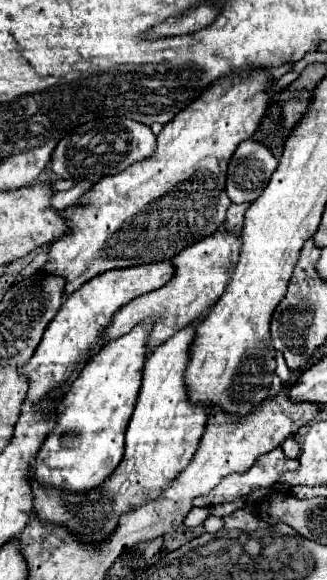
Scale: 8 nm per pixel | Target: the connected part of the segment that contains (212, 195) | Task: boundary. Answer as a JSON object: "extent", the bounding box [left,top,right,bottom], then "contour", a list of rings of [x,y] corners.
{"extent":[41,68,275,296],"contour":[[[265,68],[251,70],[249,74],[231,74],[213,82],[209,90],[163,126],[157,136],[157,150],[151,158],[129,166],[125,172],[101,178],[81,196],[77,204],[61,210],[61,216],[69,222],[69,230],[51,244],[49,260],[41,272],[63,276],[63,294],[67,296],[103,272],[171,260],[187,246],[217,232],[219,226],[225,224],[225,212],[231,204],[225,192],[229,160],[239,142],[251,138],[259,130],[267,106],[271,104],[271,96],[267,92],[273,84],[275,80],[267,76]]]}

